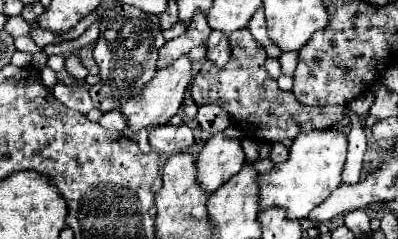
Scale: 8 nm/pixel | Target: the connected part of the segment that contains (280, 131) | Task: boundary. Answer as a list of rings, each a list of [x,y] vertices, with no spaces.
[[[240,29],[228,37],[230,41],[230,61],[224,69],[216,69],[210,61],[204,61],[202,69],[192,81],[190,95],[196,105],[220,105],[230,113],[234,125],[254,141],[262,143],[290,143],[298,133],[314,131],[314,129],[330,129],[334,123],[344,119],[346,107],[340,105],[324,105],[324,107],[308,107],[296,101],[294,93],[282,91],[278,83],[270,77],[264,67],[266,49],[252,37],[248,29]]]

